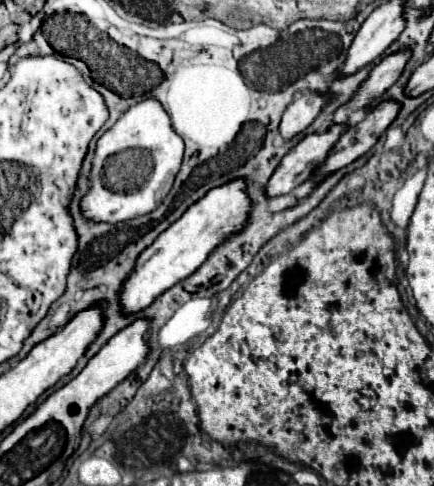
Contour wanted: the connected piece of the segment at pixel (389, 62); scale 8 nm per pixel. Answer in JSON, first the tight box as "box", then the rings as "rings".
{"box":[333,47,413,123],"rings":[[[401,47],[399,51],[395,53],[389,53],[385,59],[381,59],[381,63],[371,71],[369,79],[361,85],[359,93],[353,97],[351,103],[339,107],[335,111],[335,117],[333,117],[333,123],[347,123],[349,121],[349,115],[361,107],[365,107],[369,103],[369,99],[373,97],[381,97],[403,73],[405,65],[409,63],[413,51],[411,47]]]}

